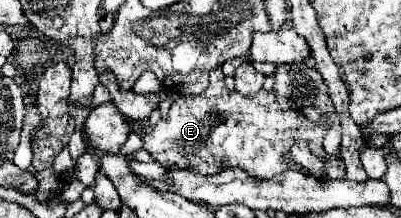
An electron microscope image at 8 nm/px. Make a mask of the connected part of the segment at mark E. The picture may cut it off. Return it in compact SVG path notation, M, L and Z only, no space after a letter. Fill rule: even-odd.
M221 68L213 70L211 82L205 92L197 96L183 96L173 102L167 120L161 120L153 128L135 126L135 132L145 132L145 150L153 154L161 166L191 168L199 174L217 174L225 168L239 166L249 176L273 178L285 170L301 170L293 162L285 162L283 156L297 140L307 140L311 152L325 158L323 136L327 122L309 122L293 110L281 110L271 90L261 90L253 98L243 98L237 92L227 92L223 84Z

